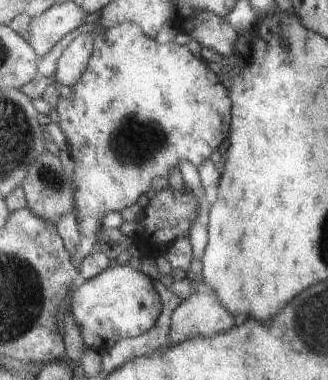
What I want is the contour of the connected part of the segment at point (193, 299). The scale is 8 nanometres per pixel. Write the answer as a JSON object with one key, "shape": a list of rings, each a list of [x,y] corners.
{"shape":[[[194,286],[193,294],[181,301],[171,317],[171,340],[183,342],[193,336],[215,336],[233,328],[233,316],[227,314],[211,289]]]}

